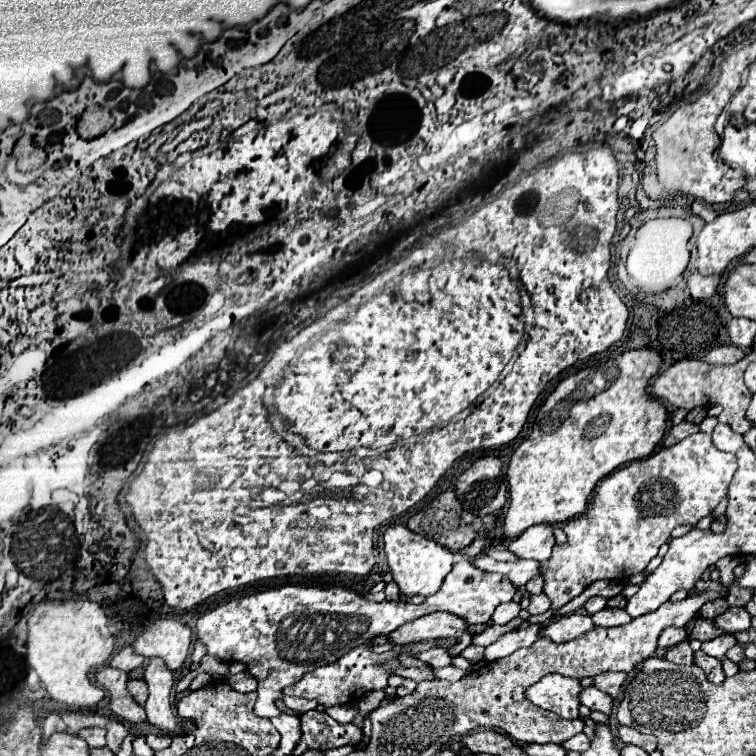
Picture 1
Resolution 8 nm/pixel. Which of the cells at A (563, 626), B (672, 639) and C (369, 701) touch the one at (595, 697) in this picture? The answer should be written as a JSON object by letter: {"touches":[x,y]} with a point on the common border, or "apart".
{"A":"apart","B":"apart","C":"apart"}

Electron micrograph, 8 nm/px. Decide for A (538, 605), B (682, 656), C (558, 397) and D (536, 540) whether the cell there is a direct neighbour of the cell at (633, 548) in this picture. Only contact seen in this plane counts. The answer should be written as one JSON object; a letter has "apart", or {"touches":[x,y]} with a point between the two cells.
{"A":{"touches":[548,597]},"B":"apart","C":{"touches":[601,480]},"D":{"touches":[551,553]}}

